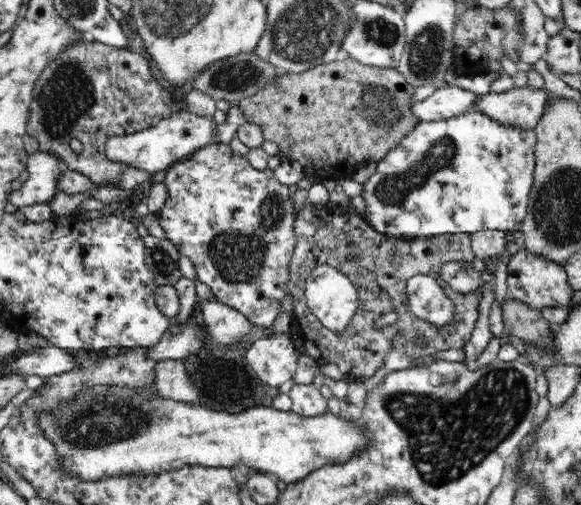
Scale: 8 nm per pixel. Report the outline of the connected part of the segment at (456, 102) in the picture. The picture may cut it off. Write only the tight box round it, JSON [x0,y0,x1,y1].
[410,87,478,124]

